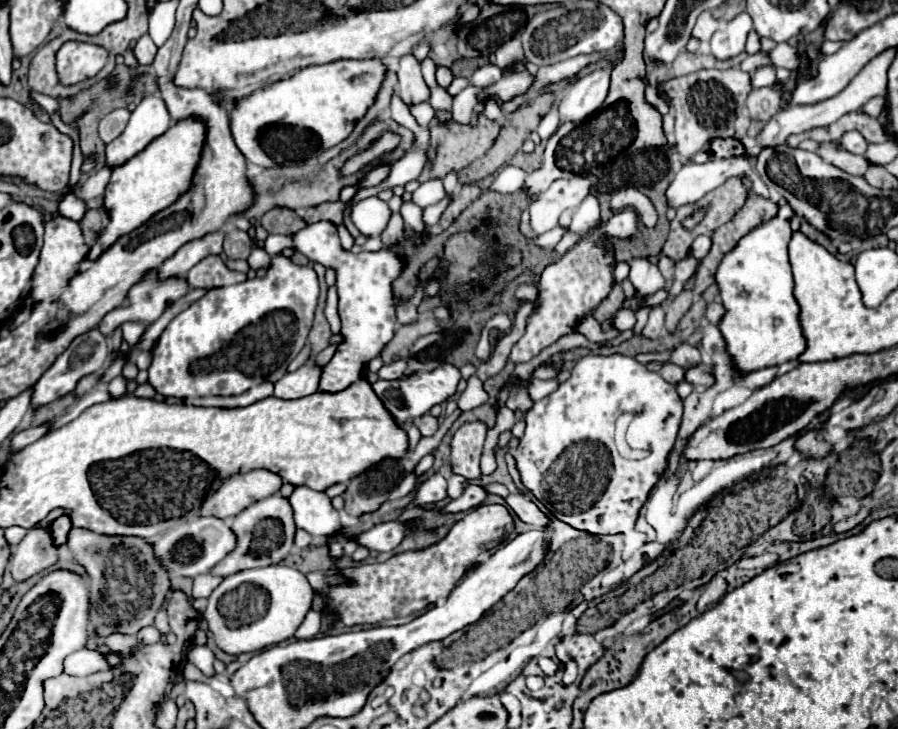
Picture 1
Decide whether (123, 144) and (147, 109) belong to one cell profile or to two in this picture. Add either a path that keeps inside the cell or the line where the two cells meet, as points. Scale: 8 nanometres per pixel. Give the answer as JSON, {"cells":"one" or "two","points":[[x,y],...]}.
{"cells":"one","points":[[141,128]]}

